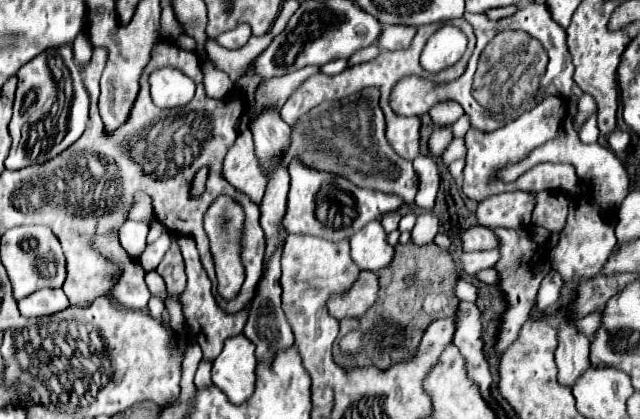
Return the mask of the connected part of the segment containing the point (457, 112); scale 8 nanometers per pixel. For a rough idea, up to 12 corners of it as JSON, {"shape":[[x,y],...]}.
{"shape":[[455,103],[435,105],[429,115],[437,127],[451,127],[463,115]]}

